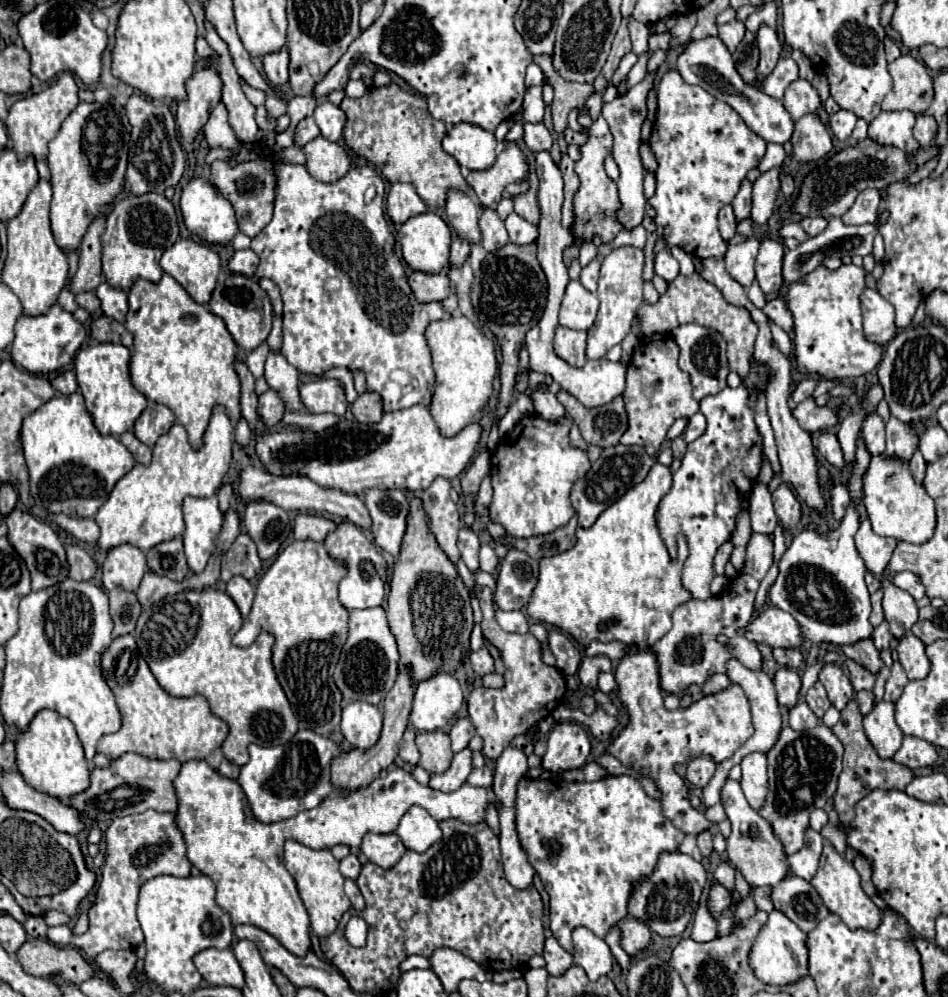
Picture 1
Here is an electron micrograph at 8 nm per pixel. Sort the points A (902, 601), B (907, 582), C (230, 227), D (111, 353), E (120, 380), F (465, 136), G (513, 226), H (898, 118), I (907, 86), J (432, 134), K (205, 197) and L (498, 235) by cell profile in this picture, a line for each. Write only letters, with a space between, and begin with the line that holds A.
A
B
C K
D E
F
G
H
I
J
L

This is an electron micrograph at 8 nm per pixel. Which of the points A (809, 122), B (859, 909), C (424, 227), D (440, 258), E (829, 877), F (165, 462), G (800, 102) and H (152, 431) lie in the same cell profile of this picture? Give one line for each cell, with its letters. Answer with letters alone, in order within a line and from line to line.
A
B E
C D
F
G
H

